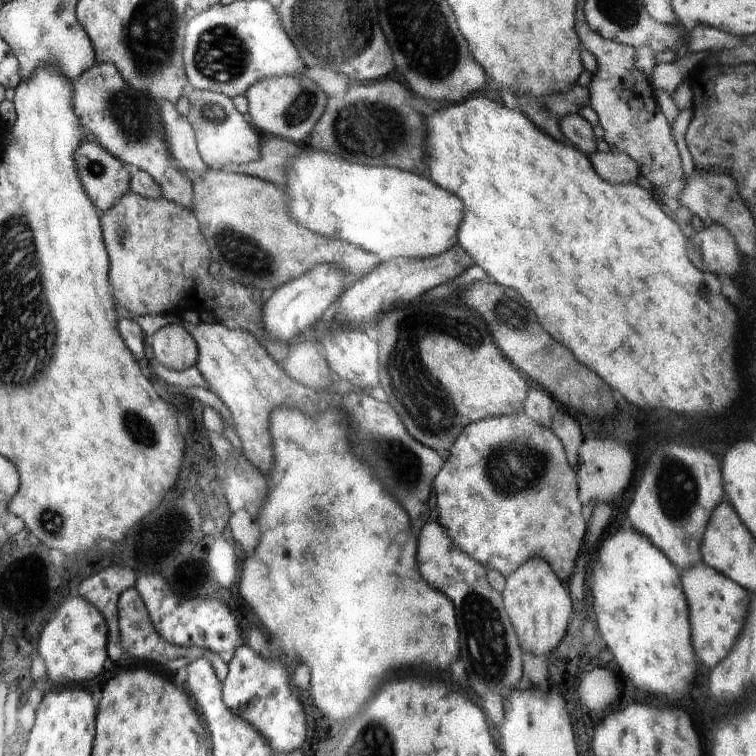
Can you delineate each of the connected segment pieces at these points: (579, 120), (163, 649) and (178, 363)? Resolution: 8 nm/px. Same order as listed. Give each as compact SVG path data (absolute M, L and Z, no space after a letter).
M579 113L566 115L560 119L559 126L566 140L570 140L570 144L579 151L583 153L597 151L593 126Z
M129 588L120 595L118 601L118 624L120 642L122 642L124 650L126 650L130 656L134 656L134 658L142 658L142 660L148 660L148 662L154 662L154 664L162 664L162 666L166 666L166 668L172 670L172 672L178 670L178 668L182 668L182 666L188 666L196 659L206 658L211 663L221 683L227 677L229 665L211 650L200 647L181 647L166 642L166 640L162 638L162 635L156 632L150 620L146 605L135 588Z
M182 324L158 329L149 340L149 352L155 363L173 371L194 367L198 360L196 341Z

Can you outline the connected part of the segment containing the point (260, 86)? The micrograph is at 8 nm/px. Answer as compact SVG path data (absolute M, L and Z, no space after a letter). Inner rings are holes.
M304 75L262 79L246 92L251 124L264 136L282 137L299 146L306 145L312 129L324 114L328 96L318 84Z

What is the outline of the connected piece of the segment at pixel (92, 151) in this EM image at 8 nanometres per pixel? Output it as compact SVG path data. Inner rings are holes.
M84 140L75 152L75 161L83 187L88 188L87 195L102 212L115 207L130 192L132 169L99 143Z

